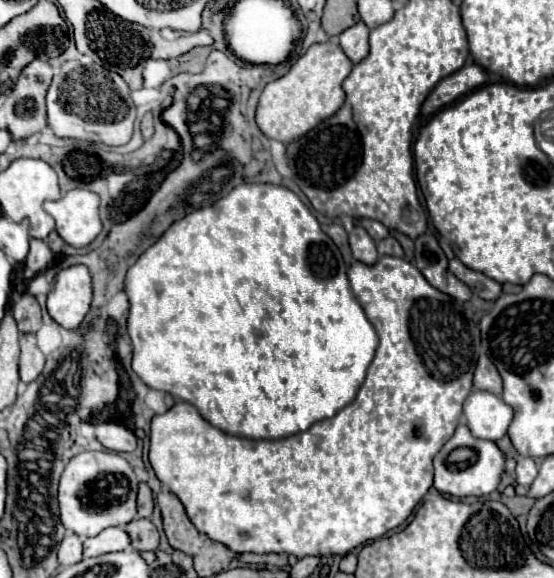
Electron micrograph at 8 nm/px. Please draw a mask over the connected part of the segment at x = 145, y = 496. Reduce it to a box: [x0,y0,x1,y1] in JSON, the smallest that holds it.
[138,483,154,517]

